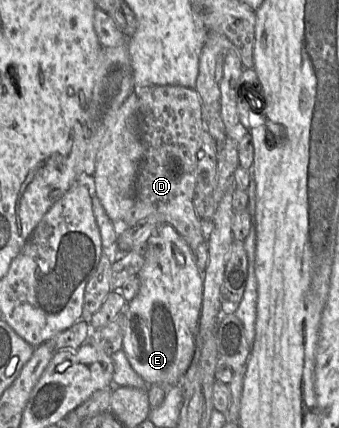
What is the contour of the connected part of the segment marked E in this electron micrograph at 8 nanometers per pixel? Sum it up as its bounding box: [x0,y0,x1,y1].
[123,224,203,386]

